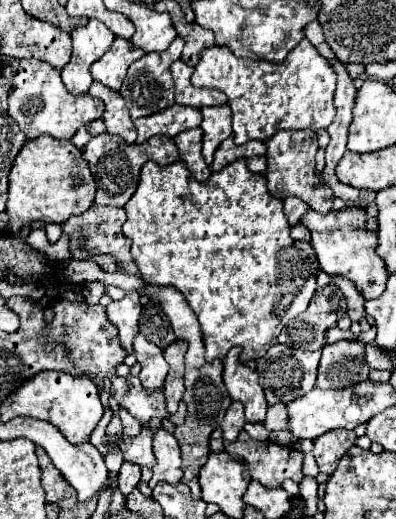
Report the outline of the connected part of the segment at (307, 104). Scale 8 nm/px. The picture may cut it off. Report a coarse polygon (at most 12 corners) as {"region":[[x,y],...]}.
{"region":[[308,39],[282,63],[200,51],[234,143],[334,121],[336,73]]}

